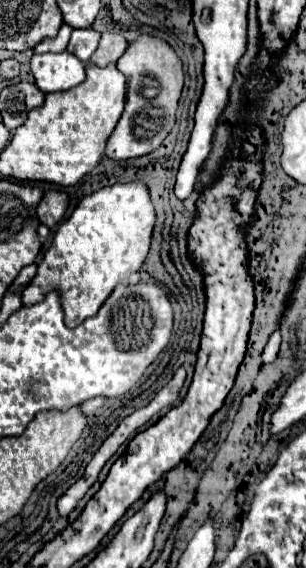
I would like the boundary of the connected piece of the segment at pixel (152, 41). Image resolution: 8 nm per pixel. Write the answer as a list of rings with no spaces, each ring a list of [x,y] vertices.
[[[140,35],[128,45],[124,55],[116,61],[118,69],[128,77],[126,83],[126,107],[106,143],[106,157],[132,159],[152,153],[162,145],[166,135],[176,123],[178,99],[184,87],[182,61],[174,49],[156,35]]]

